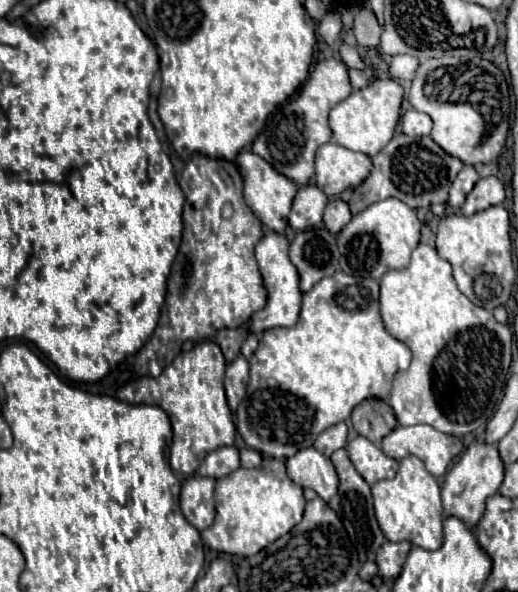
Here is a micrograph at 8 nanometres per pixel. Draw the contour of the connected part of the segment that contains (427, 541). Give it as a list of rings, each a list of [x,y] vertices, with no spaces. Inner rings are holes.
[[[414,455],[404,457],[400,461],[400,469],[394,479],[378,481],[376,485],[372,485],[372,497],[378,525],[388,541],[406,539],[412,545],[418,545],[428,551],[434,551],[442,545],[444,509],[440,501],[440,487],[418,457]]]

